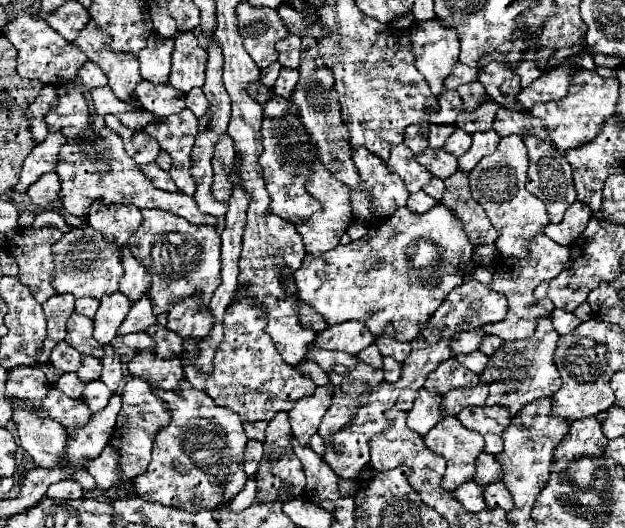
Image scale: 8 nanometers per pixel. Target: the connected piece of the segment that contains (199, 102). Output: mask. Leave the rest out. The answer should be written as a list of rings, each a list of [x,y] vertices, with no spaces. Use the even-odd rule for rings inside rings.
[[[192,89],[188,95],[186,95],[186,107],[196,115],[196,117],[202,117],[208,109],[208,101],[202,93],[202,89]]]

